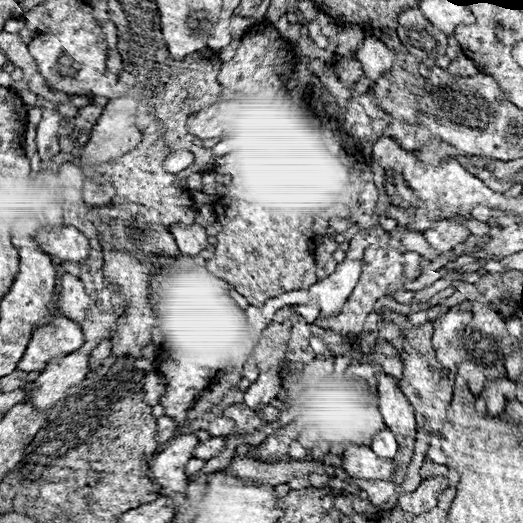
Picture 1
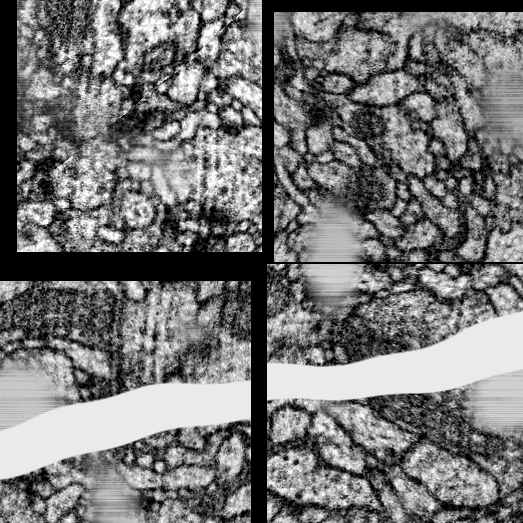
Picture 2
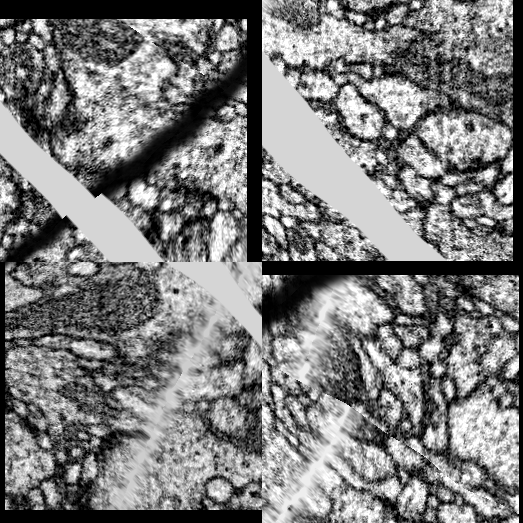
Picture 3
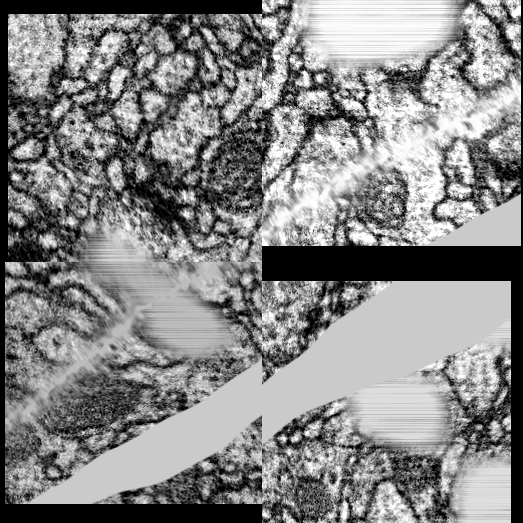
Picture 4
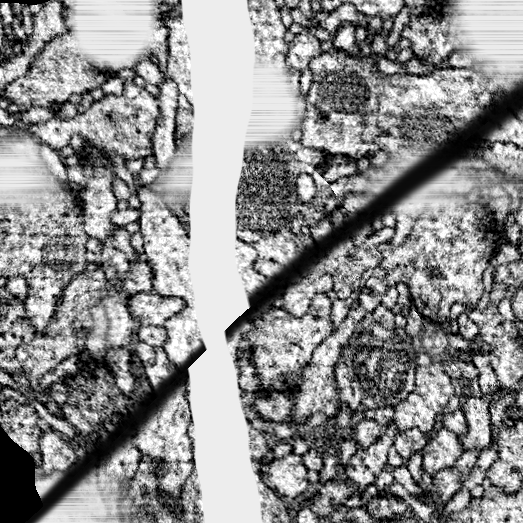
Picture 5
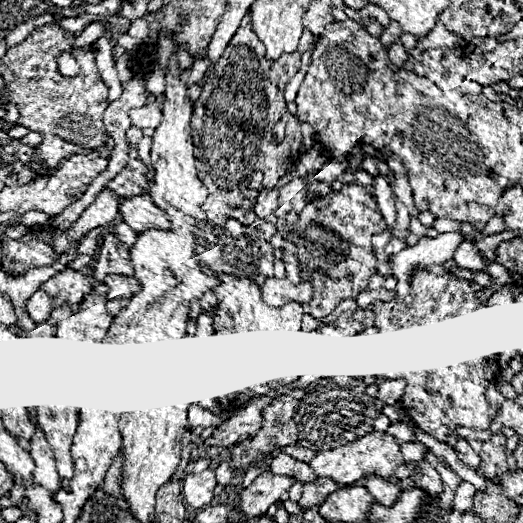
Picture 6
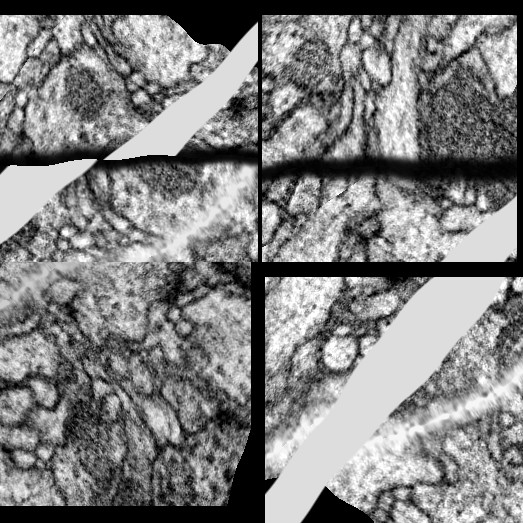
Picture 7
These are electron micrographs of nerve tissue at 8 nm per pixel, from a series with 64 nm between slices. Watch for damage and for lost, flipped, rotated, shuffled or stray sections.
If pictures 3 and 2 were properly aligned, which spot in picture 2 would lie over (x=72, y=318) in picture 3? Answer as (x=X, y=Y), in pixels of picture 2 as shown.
(x=66, y=317)

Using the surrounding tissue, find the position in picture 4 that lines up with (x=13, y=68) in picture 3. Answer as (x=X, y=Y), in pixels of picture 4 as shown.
(x=181, y=494)

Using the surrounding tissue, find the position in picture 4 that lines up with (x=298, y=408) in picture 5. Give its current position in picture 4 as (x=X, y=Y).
(x=312, y=106)

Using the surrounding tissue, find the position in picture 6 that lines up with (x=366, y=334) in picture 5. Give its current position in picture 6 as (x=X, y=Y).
(x=322, y=389)

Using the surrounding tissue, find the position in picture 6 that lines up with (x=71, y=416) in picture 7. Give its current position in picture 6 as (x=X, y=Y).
(x=415, y=512)

